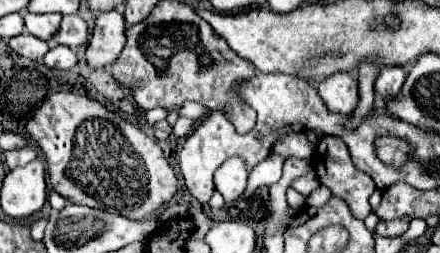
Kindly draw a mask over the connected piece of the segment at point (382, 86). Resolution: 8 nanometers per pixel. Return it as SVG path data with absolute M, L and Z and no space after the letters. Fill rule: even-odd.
M383 68L375 80L375 96L379 100L379 106L385 106L387 100L395 98L401 92L401 86L405 82L405 70L403 68Z

